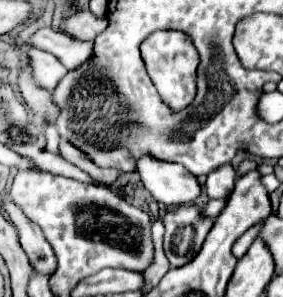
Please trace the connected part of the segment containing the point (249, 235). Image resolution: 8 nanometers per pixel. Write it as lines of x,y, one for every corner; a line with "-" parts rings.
264,220
262,222
258,222
256,226
252,226
244,236
240,236
240,240
234,244
234,250
232,252
236,252
236,258
242,258
244,254
246,254
246,250
250,248
250,244
252,244
252,240
258,236
258,232
260,232
260,228
262,228
262,224
264,224

